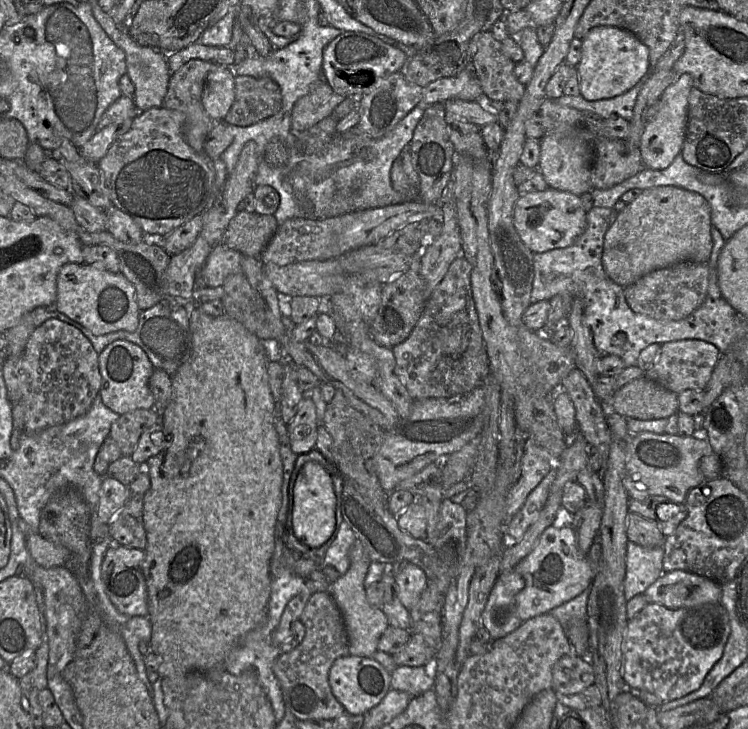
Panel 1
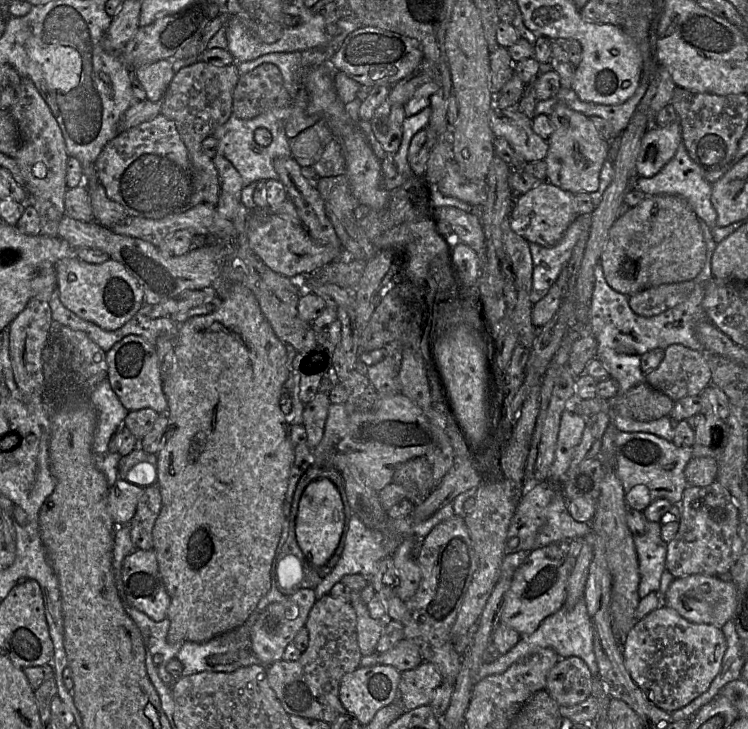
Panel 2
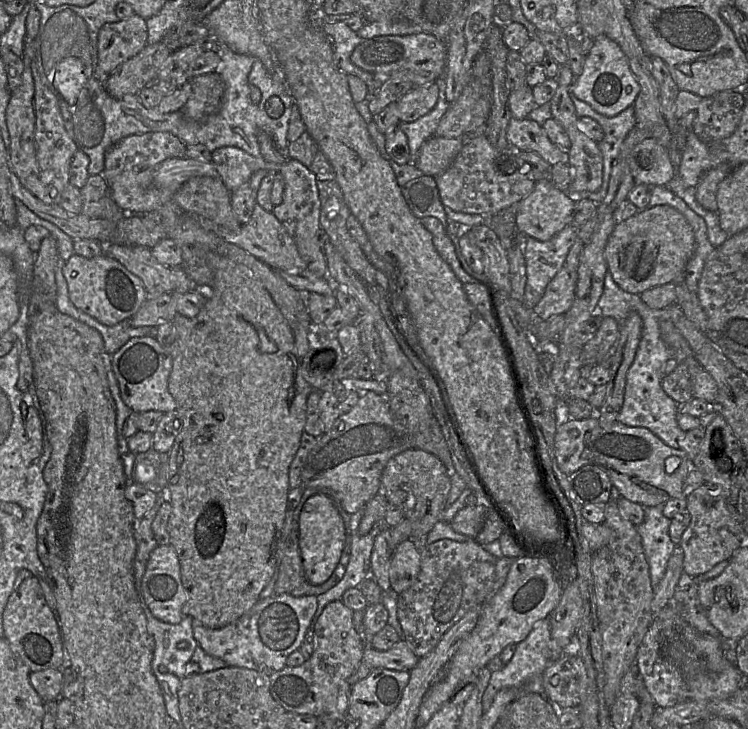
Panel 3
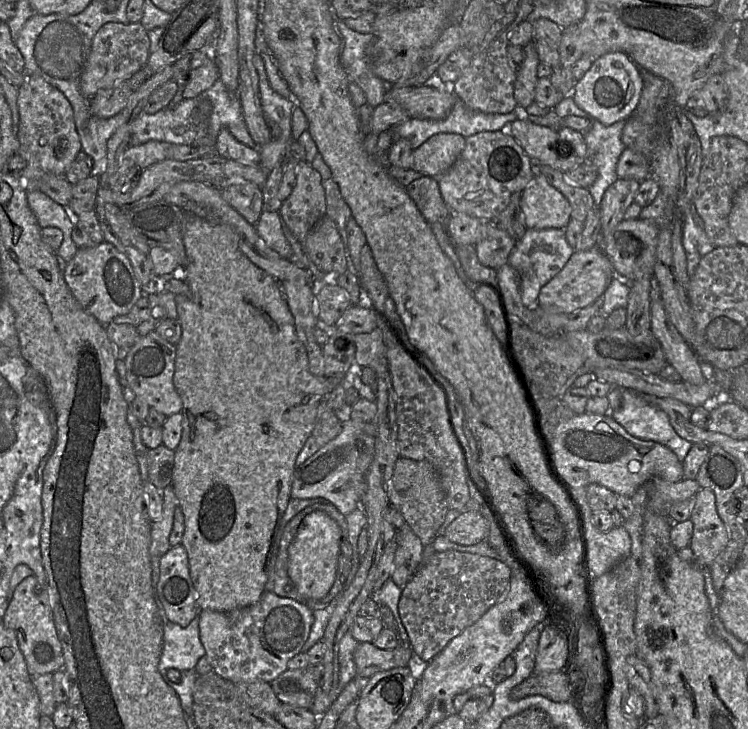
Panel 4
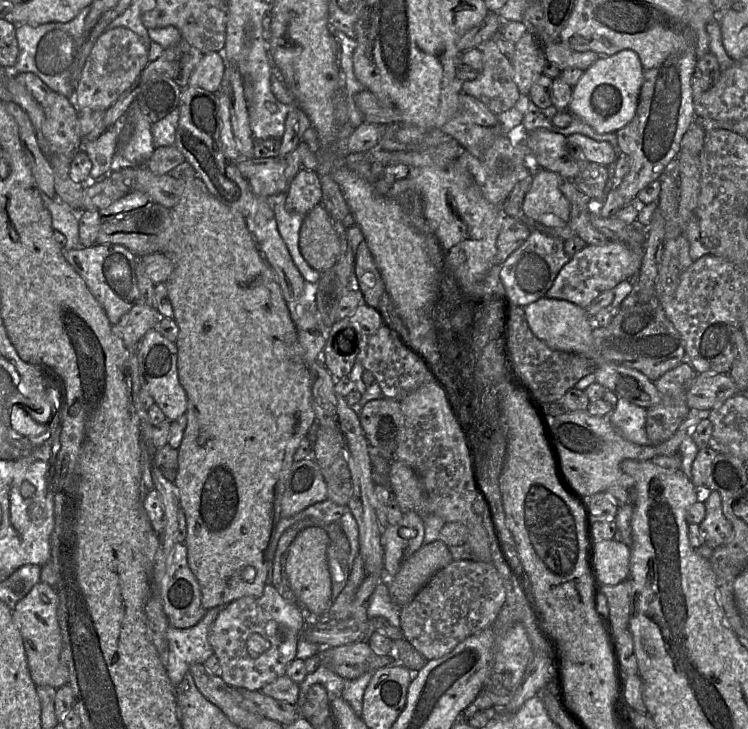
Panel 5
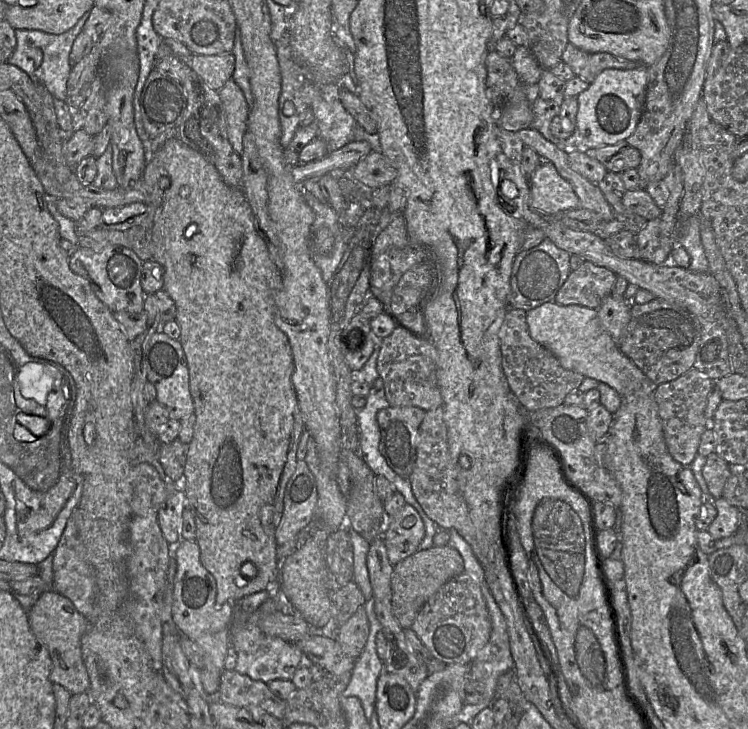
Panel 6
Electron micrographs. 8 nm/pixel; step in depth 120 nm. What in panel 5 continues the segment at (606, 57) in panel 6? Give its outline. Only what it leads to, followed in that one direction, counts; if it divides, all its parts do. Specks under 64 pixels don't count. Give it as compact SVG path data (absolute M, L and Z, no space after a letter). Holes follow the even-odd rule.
M560 41L544 46L544 54L547 61L554 63L560 70L578 68L585 71L601 57L594 51L577 52Z

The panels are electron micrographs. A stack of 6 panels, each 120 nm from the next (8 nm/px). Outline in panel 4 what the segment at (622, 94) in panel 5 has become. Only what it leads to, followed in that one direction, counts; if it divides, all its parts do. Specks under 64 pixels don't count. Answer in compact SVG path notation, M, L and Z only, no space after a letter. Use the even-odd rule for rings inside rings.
M609 52L593 59L591 67L576 81L569 96L573 97L579 108L606 126L626 120L639 103L643 88L641 69L624 52Z

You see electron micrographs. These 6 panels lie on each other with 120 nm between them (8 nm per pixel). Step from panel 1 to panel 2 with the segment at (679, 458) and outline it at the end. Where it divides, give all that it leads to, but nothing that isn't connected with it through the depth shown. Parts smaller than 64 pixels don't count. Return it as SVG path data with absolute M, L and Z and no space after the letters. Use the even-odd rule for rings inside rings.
M618 431L615 441L615 470L620 478L628 507L643 511L652 501L665 498L674 503L682 502L689 486L685 468L693 458L692 447L679 447L648 432Z

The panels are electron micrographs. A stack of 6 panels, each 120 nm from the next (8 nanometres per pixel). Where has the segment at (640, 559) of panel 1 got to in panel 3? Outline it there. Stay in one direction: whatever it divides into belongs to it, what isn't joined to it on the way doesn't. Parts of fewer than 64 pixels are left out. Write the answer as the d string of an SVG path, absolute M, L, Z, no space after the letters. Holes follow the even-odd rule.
M663 504L644 507L644 520L636 527L641 537L653 588L662 580L675 544L669 536L671 519L663 514Z

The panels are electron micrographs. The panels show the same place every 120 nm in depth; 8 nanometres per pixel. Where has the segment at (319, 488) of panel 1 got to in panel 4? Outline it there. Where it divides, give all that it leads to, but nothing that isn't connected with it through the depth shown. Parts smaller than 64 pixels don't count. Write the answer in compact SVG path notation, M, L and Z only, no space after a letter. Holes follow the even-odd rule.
M314 510L304 517L289 546L288 558L288 574L300 595L318 600L329 593L335 580L341 540L339 525L325 512Z

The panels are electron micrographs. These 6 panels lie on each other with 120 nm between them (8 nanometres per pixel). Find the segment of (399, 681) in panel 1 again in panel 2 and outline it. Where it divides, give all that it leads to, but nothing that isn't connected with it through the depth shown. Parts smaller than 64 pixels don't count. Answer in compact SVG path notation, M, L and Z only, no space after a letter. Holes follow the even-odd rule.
M422 662L412 670L401 672L398 698L404 710L429 705L434 691L442 682L442 675L436 666L429 662Z

